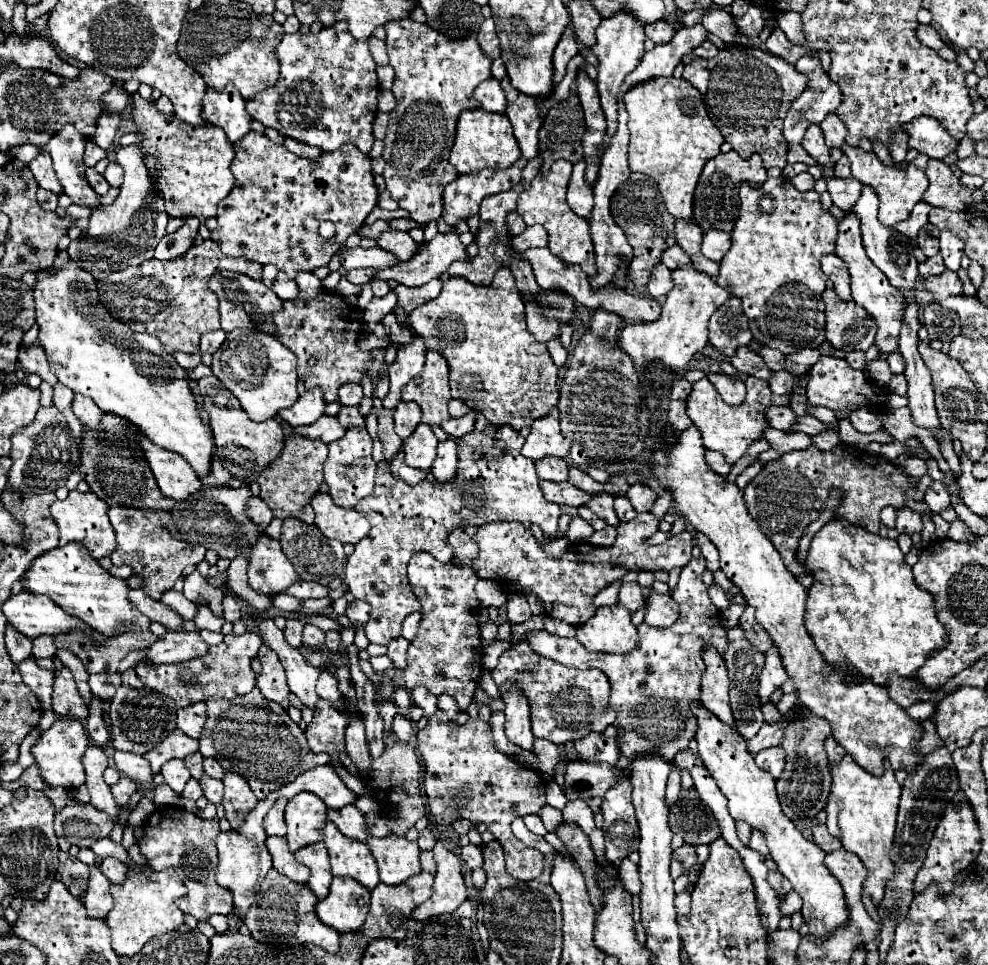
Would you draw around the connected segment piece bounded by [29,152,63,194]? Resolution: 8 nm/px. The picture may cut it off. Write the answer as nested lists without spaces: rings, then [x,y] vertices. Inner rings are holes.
[[[39,152],[35,160],[29,164],[29,168],[41,188],[51,190],[55,194],[63,194],[63,188],[59,188],[59,180],[55,180],[55,172],[51,168],[51,156],[47,156],[47,152]]]

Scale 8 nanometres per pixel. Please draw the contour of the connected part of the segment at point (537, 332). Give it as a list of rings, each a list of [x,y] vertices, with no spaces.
[[[541,290],[537,302],[527,302],[527,326],[529,332],[539,340],[547,342],[559,338],[559,324],[569,324],[573,318],[573,298],[561,292]]]

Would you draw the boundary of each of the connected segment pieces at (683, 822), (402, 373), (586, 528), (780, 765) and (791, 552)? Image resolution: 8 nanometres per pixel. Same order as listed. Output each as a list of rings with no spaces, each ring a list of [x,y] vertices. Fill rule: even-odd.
[[[681,790],[679,800],[669,808],[669,828],[679,832],[685,844],[711,844],[721,838],[721,828],[709,806],[703,804],[697,790]]]
[[[415,330],[411,332],[413,332],[413,340],[399,346],[395,362],[387,368],[387,374],[391,378],[389,394],[383,400],[383,408],[387,410],[393,410],[399,404],[401,386],[407,384],[407,380],[411,380],[415,374],[419,374],[425,364],[425,352],[427,352],[425,342],[419,334],[415,334]]]
[[[575,516],[575,518],[571,520],[571,524],[569,524],[569,528],[567,528],[565,538],[567,538],[569,542],[575,542],[575,540],[589,540],[591,534],[593,534],[593,528],[591,528],[587,522],[583,522],[579,516]]]
[[[781,746],[761,750],[757,754],[757,766],[761,770],[767,770],[773,778],[777,778],[785,768],[785,750]]]
[[[811,444],[805,450],[787,452],[779,460],[767,462],[763,470],[747,484],[745,502],[751,518],[759,524],[761,532],[773,542],[785,566],[793,572],[793,576],[803,576],[803,568],[795,558],[795,548],[805,528],[813,520],[817,520],[831,488],[843,490],[843,502],[837,508],[839,516],[847,518],[855,526],[863,526],[865,530],[877,534],[881,522],[881,508],[903,508],[905,496],[909,496],[911,500],[921,500],[923,490],[927,490],[927,484],[931,484],[931,478],[923,476],[919,486],[913,486],[909,476],[905,476],[897,466],[893,466],[879,454],[869,454],[859,448],[855,450],[845,444],[823,452]],[[883,468],[887,468],[887,472],[883,472]]]

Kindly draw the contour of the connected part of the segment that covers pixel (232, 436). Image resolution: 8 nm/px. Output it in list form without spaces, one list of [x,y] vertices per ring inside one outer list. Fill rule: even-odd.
[[[207,376],[197,380],[201,396],[205,400],[205,410],[211,416],[211,430],[213,430],[213,438],[215,438],[215,454],[219,456],[219,460],[223,462],[223,466],[231,472],[233,478],[253,484],[257,480],[257,476],[269,468],[283,452],[283,444],[285,444],[285,434],[283,428],[277,420],[265,420],[263,424],[253,422],[247,418],[247,414],[243,412],[239,400],[235,400],[235,396],[231,396],[231,392],[225,388],[225,384],[221,380],[217,380],[215,376]]]

